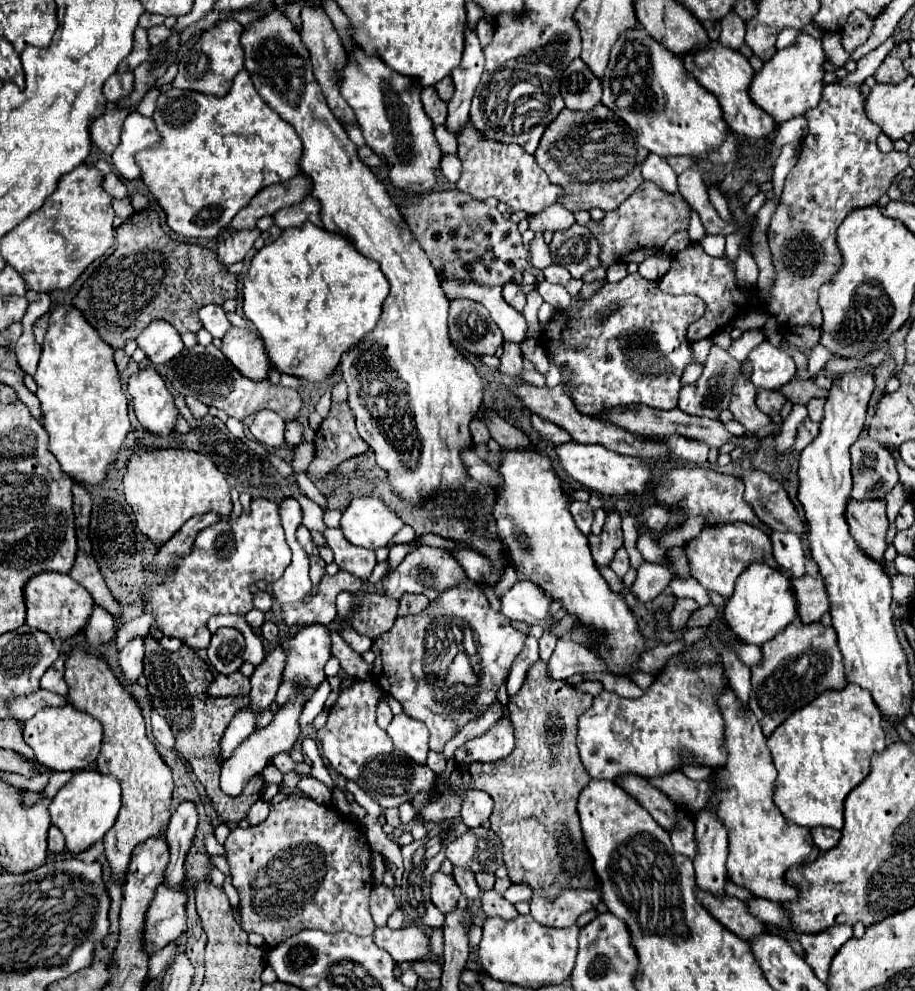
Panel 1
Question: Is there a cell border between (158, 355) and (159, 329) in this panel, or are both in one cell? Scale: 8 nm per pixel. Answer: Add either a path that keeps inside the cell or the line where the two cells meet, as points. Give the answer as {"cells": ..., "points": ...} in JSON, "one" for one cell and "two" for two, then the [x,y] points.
{"cells":"one","points":[[170,348]]}

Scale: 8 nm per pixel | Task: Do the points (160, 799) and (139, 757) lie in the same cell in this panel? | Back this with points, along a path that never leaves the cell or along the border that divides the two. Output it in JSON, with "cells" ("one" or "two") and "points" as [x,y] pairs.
{"cells":"one","points":[[155,775]]}

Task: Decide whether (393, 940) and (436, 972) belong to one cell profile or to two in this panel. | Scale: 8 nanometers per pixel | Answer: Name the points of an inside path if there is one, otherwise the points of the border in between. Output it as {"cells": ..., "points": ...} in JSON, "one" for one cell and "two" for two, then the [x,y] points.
{"cells":"two","points":[[400,963],[426,960],[427,958],[433,957]]}

